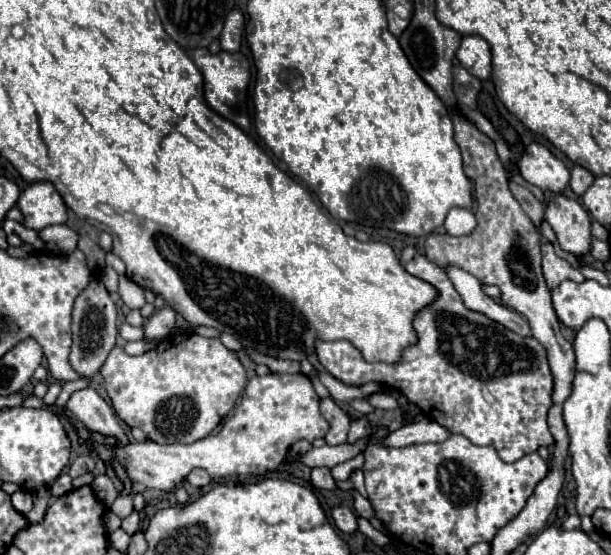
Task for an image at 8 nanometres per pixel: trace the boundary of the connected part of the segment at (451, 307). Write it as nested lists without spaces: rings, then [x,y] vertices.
[[[415,254],[413,260],[405,264],[405,270],[439,290],[439,296],[433,304],[423,308],[413,326],[417,330],[419,342],[415,346],[405,348],[401,364],[369,364],[363,360],[357,348],[353,348],[347,340],[337,342],[317,342],[317,356],[321,364],[343,384],[361,386],[367,382],[383,382],[389,390],[403,392],[409,402],[417,404],[427,418],[449,428],[453,434],[467,436],[477,446],[493,446],[503,462],[517,462],[523,454],[537,452],[541,446],[555,446],[555,438],[547,424],[549,408],[553,406],[553,374],[547,360],[545,346],[533,336],[523,338],[513,330],[507,330],[499,322],[493,322],[485,314],[471,312],[463,306],[461,296],[453,288],[447,274],[433,262],[429,262],[423,254]]]

